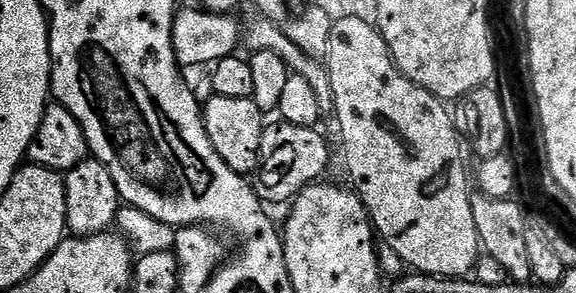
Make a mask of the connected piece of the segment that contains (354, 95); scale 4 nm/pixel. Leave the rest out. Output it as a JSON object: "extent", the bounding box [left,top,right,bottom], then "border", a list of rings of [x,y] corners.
{"extent":[326,16,482,277],"border":[[[358,16],[346,17],[344,20],[338,20],[333,22],[332,28],[330,29],[330,39],[329,39],[329,53],[326,60],[326,66],[328,68],[328,76],[330,77],[330,85],[334,89],[334,101],[336,102],[336,110],[334,112],[334,119],[340,122],[340,139],[344,142],[344,163],[348,166],[348,175],[352,178],[351,186],[354,188],[354,192],[361,199],[362,205],[365,207],[365,212],[368,215],[368,219],[371,221],[374,228],[375,234],[379,236],[382,240],[383,246],[389,247],[395,253],[398,253],[398,257],[402,259],[404,264],[406,264],[413,272],[419,273],[421,275],[439,275],[441,277],[464,277],[469,274],[475,268],[477,259],[480,258],[482,254],[482,248],[480,246],[480,238],[478,237],[478,229],[474,229],[474,213],[472,212],[472,201],[470,198],[470,190],[468,191],[468,183],[470,187],[470,171],[464,168],[464,155],[460,152],[460,147],[462,148],[462,136],[459,131],[456,130],[456,125],[453,116],[450,111],[447,111],[445,104],[441,100],[437,99],[436,96],[430,94],[426,89],[422,89],[418,84],[410,82],[409,79],[403,75],[400,70],[396,68],[396,62],[392,60],[392,54],[390,49],[386,45],[386,41],[382,38],[379,30],[369,20],[361,19]]]}

